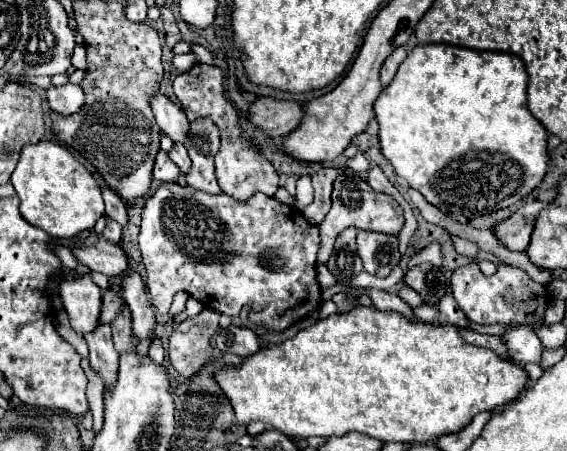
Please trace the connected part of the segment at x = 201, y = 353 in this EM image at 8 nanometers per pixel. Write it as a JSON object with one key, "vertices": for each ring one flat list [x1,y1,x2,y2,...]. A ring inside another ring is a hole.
{"vertices":[[203,309,195,317,183,319,173,335,169,337,169,359,171,365,183,375,191,377,203,363,218,362,226,367,238,367,243,358,228,354,228,358,217,358,211,353,209,339,219,327,219,315,213,309]]}

